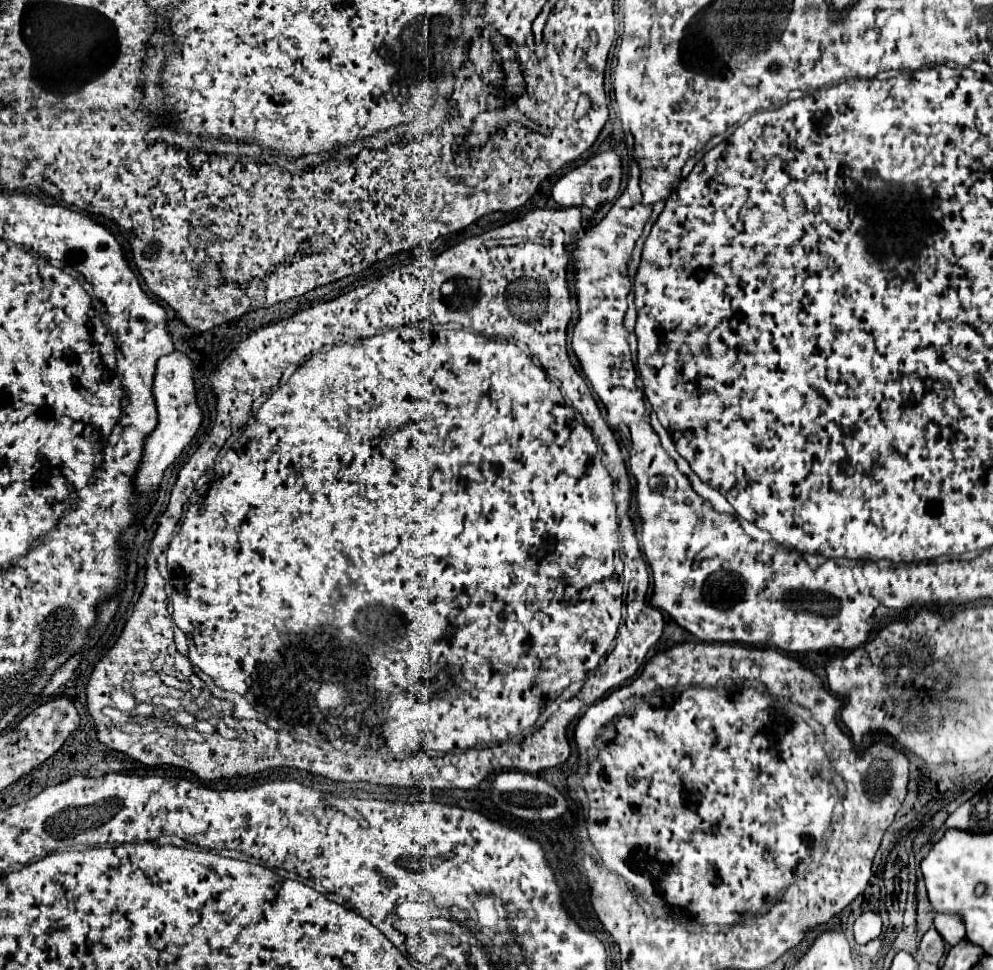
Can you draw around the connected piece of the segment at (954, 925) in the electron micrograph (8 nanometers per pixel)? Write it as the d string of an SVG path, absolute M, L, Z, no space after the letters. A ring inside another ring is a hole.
M935 914L935 928L941 934L942 938L954 946L965 938L965 928L963 922L957 916L943 916L943 914Z

